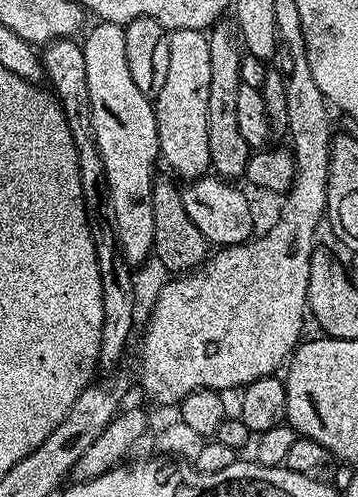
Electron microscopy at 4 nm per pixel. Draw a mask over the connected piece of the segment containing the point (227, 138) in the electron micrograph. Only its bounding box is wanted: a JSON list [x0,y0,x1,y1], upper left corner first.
[206,23,250,179]

